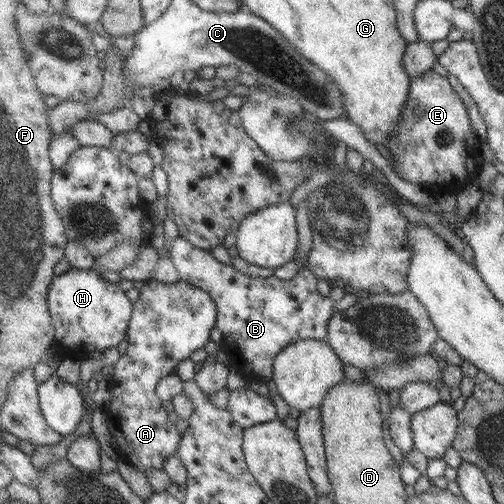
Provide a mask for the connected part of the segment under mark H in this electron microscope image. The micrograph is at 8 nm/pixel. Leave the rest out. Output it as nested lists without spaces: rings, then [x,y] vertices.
[[[71,268],[65,274],[56,275],[49,291],[49,308],[56,328],[56,341],[67,352],[93,352],[113,348],[123,340],[128,330],[132,303],[127,300],[119,282],[110,282],[101,277],[93,268]]]

